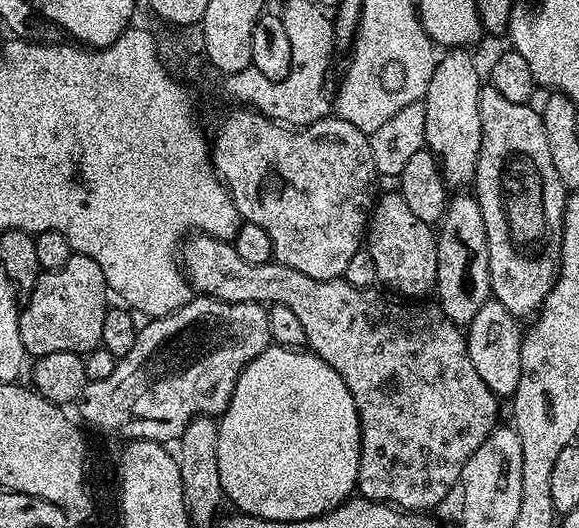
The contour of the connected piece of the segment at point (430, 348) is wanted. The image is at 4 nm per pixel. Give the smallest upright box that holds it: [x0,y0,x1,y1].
[179,233,499,512]

